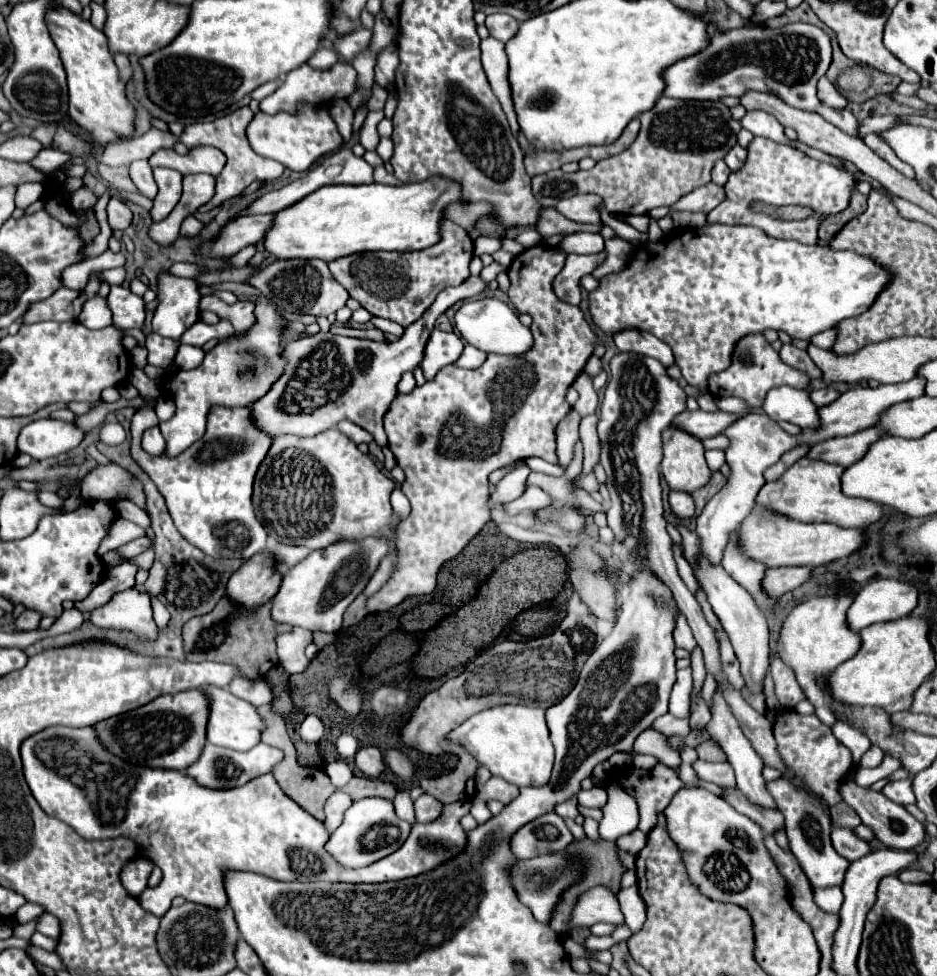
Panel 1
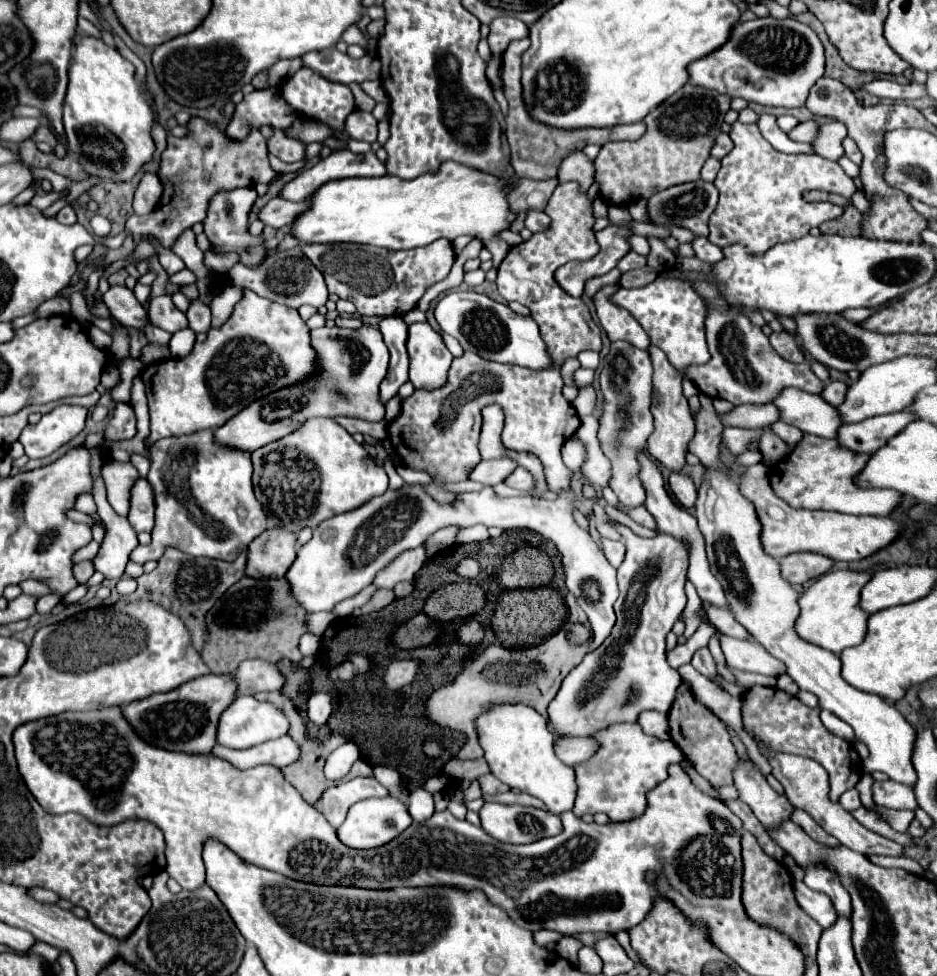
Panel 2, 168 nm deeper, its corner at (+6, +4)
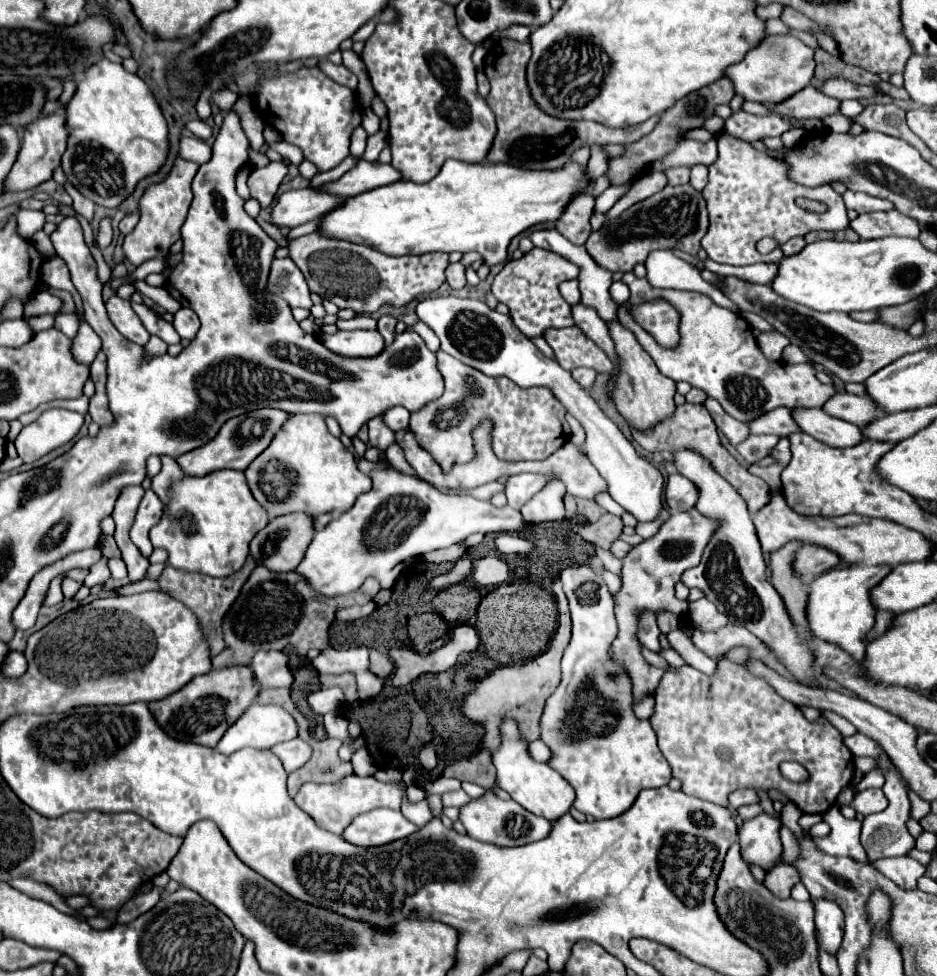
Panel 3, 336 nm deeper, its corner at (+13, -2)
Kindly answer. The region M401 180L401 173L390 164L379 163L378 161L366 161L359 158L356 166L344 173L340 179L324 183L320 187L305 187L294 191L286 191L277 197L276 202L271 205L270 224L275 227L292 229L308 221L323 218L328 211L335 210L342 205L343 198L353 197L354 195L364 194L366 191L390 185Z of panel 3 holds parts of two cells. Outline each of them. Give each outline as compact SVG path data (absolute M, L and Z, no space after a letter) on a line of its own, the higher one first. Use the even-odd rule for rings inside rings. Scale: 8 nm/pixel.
M359 158L356 166L344 173L340 179L324 183L320 187L315 187L315 190L347 198L364 194L364 192L376 189L376 187L396 183L398 180L401 180L401 173L392 165Z
M311 187L286 191L271 205L269 222L275 227L292 229L308 221L323 218L328 211L342 205L342 202L341 196L320 192Z

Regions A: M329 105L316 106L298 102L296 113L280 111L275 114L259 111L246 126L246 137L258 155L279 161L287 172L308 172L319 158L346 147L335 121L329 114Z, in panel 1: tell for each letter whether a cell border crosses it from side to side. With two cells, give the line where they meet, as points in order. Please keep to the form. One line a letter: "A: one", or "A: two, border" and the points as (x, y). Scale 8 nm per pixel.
A: one

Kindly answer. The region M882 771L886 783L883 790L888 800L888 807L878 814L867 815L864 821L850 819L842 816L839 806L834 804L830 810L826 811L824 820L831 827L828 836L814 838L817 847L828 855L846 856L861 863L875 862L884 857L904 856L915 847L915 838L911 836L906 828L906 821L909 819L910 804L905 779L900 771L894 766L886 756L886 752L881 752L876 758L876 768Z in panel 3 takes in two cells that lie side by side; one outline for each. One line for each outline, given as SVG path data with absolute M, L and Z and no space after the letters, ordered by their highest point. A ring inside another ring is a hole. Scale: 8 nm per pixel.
M881 752L876 758L876 768L882 771L886 783L883 790L888 800L888 807L878 814L867 815L861 824L860 842L867 853L869 862L875 862L884 857L904 856L915 847L915 838L911 836L906 828L906 821L909 819L910 804L905 779L900 771L894 766L886 756L886 752Z
M837 804L826 811L824 820L831 827L831 831L828 836L814 838L820 850L828 855L846 856L864 864L870 863L860 842L860 820L843 817Z

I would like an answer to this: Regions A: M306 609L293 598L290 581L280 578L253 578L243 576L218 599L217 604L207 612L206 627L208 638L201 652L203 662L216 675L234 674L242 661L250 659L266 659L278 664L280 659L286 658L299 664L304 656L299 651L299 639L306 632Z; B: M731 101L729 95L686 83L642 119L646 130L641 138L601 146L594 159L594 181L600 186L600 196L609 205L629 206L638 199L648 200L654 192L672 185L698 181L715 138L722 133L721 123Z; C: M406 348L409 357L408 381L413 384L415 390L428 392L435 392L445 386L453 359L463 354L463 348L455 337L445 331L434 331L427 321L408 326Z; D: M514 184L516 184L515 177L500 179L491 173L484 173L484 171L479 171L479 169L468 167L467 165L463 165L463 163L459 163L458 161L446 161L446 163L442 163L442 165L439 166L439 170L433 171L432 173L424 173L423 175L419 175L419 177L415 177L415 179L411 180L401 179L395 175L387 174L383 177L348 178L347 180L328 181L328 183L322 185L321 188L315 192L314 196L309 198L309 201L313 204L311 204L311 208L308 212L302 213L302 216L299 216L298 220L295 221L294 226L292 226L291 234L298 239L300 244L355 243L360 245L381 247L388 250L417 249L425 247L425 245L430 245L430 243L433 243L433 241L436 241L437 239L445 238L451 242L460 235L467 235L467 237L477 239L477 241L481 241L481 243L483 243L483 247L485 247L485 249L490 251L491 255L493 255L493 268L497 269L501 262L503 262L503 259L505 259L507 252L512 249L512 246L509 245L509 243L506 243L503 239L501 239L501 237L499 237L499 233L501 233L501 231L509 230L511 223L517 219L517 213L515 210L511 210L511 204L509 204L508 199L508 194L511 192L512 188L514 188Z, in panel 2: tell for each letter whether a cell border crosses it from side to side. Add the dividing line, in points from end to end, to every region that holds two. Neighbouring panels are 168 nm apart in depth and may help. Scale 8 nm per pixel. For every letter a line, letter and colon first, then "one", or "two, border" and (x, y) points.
A: one
B: one
C: two, border (440, 333), (439, 335), (444, 345), (454, 357)
D: one

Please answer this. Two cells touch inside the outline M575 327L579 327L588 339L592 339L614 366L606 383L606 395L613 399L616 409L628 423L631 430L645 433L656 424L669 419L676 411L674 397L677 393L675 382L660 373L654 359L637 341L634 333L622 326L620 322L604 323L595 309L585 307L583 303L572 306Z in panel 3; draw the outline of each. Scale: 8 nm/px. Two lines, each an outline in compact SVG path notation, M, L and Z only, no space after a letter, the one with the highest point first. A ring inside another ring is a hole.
M581 302L572 306L572 315L575 327L579 327L584 332L584 335L588 339L592 339L606 353L608 359L612 361L614 370L608 377L608 382L606 383L606 395L611 400L613 399L613 394L615 393L620 377L621 360L617 354L616 346L613 343L608 324L604 323L603 319L600 319L595 309L585 307Z
M612 322L608 327L621 360L620 377L613 394L613 402L631 430L645 433L675 413L677 407L674 403L677 393L675 382L660 373L654 359L640 345L632 331L622 326L620 322Z

